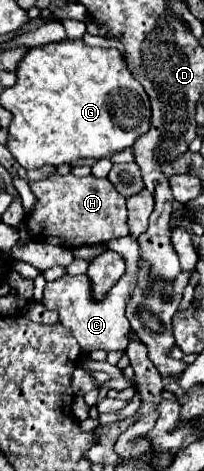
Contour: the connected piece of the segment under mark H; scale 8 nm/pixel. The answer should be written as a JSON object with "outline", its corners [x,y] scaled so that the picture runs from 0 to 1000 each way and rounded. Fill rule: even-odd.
{"outline":[[[245,372],[216,384],[147,393],[167,414],[186,418],[186,431],[167,448],[147,452],[127,478],[157,490],[176,507],[284,507],[284,512],[225,512],[275,516],[324,529],[363,529],[392,520],[480,520],[529,516],[578,503],[627,499],[618,478],[618,427],[608,418],[559,401],[559,393],[500,384],[480,389],[480,376],[363,376],[333,372]]]}

